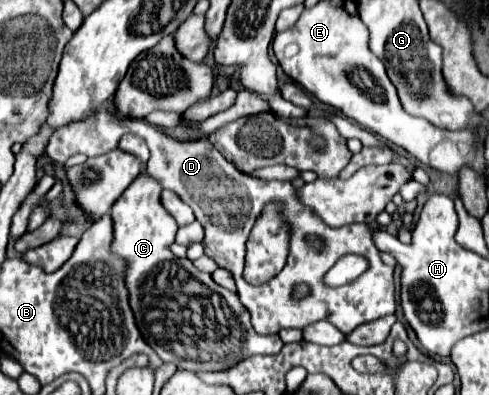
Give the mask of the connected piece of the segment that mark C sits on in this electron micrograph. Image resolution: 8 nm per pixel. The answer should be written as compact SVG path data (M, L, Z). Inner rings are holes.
M139 175L127 189L121 199L113 205L111 219L113 219L113 243L111 251L125 263L125 287L129 291L129 305L137 319L137 327L143 339L153 347L153 351L165 361L175 363L179 369L189 371L223 371L235 365L239 359L263 353L279 353L283 343L279 335L259 335L253 331L249 311L241 305L235 293L219 287L217 283L207 279L207 275L179 275L175 255L171 253L171 243L175 241L177 223L175 219L163 209L161 201L161 185L149 177Z

